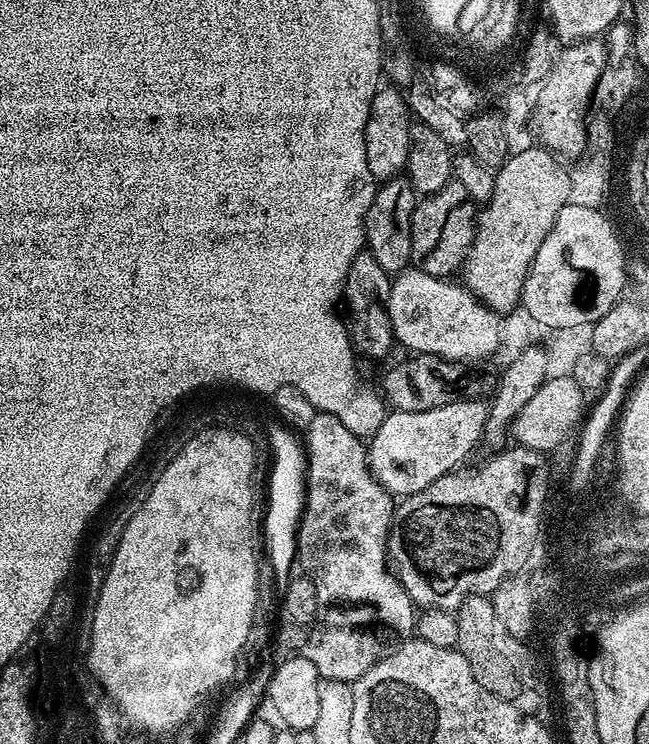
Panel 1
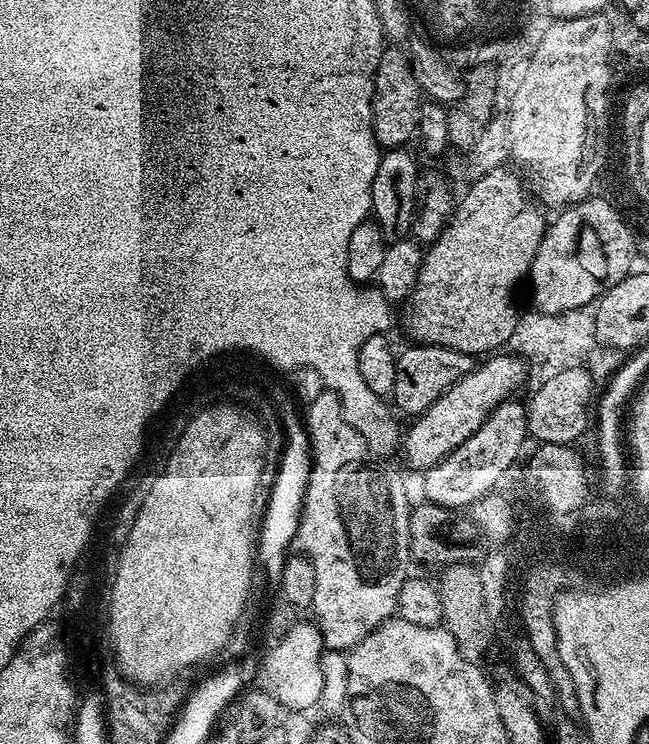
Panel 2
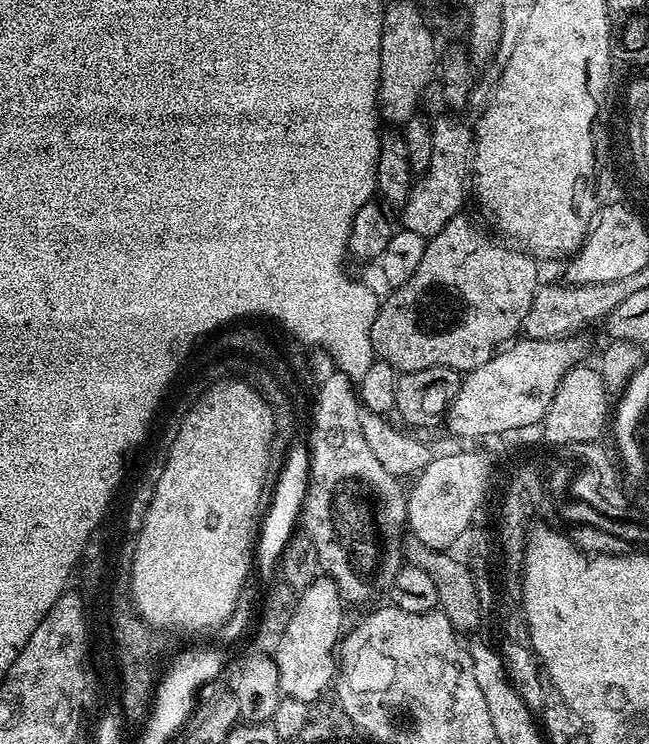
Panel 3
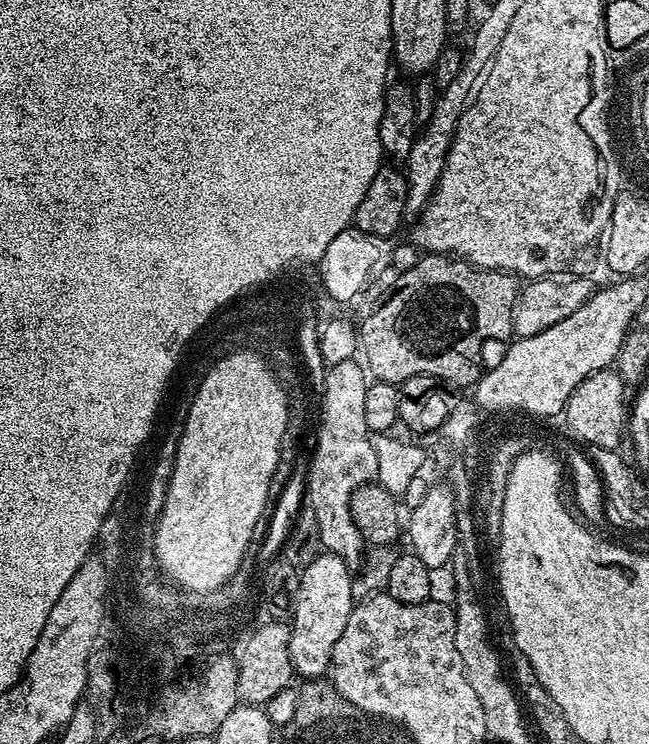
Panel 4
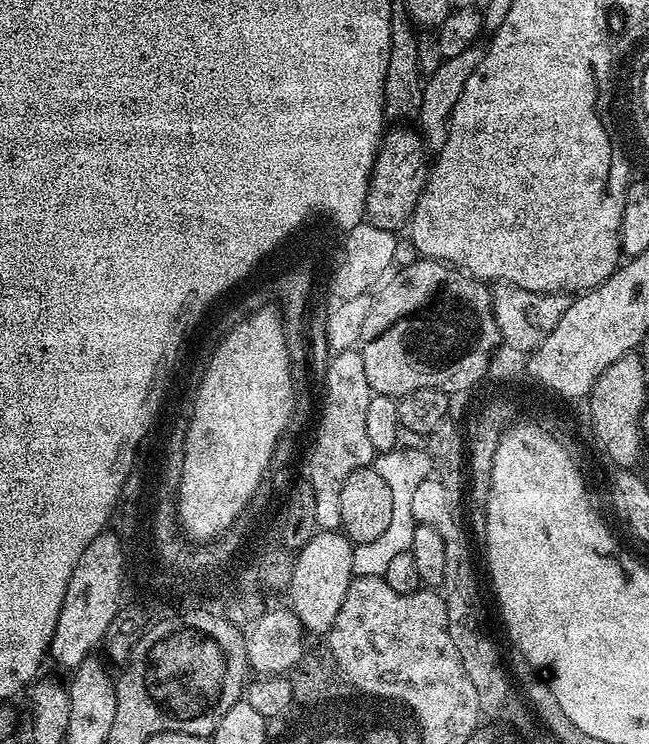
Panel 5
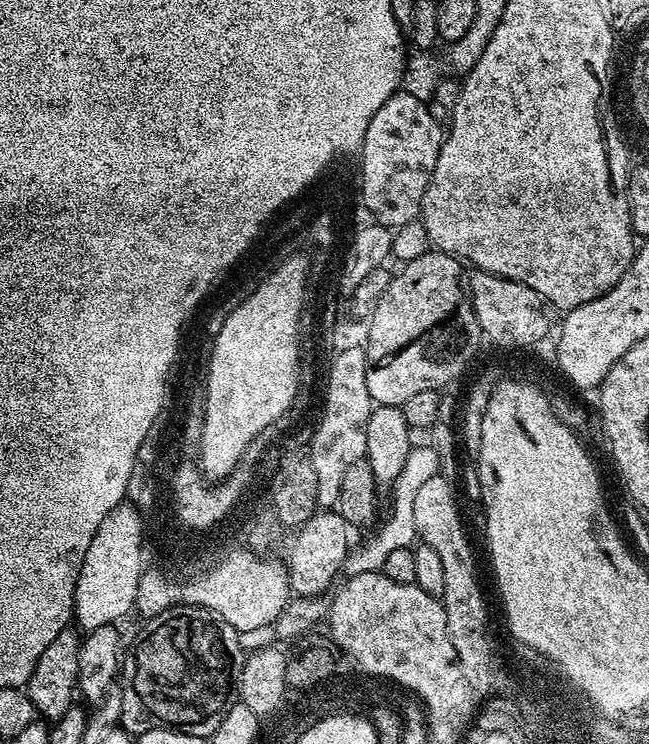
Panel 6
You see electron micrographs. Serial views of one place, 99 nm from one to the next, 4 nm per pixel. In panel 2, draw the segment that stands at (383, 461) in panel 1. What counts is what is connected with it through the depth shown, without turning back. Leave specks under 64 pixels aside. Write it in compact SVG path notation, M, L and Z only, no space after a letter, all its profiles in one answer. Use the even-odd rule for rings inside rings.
M504 354L487 359L490 361L481 368L480 365L473 367L449 392L442 394L442 398L438 398L430 410L409 423L412 425L406 428L402 436L402 453L410 467L427 470L439 460L445 460L455 448L466 442L466 438L470 438L470 434L480 429L484 419L491 416L493 410L517 395L516 391L524 384L524 368L519 364L519 359L500 355Z

